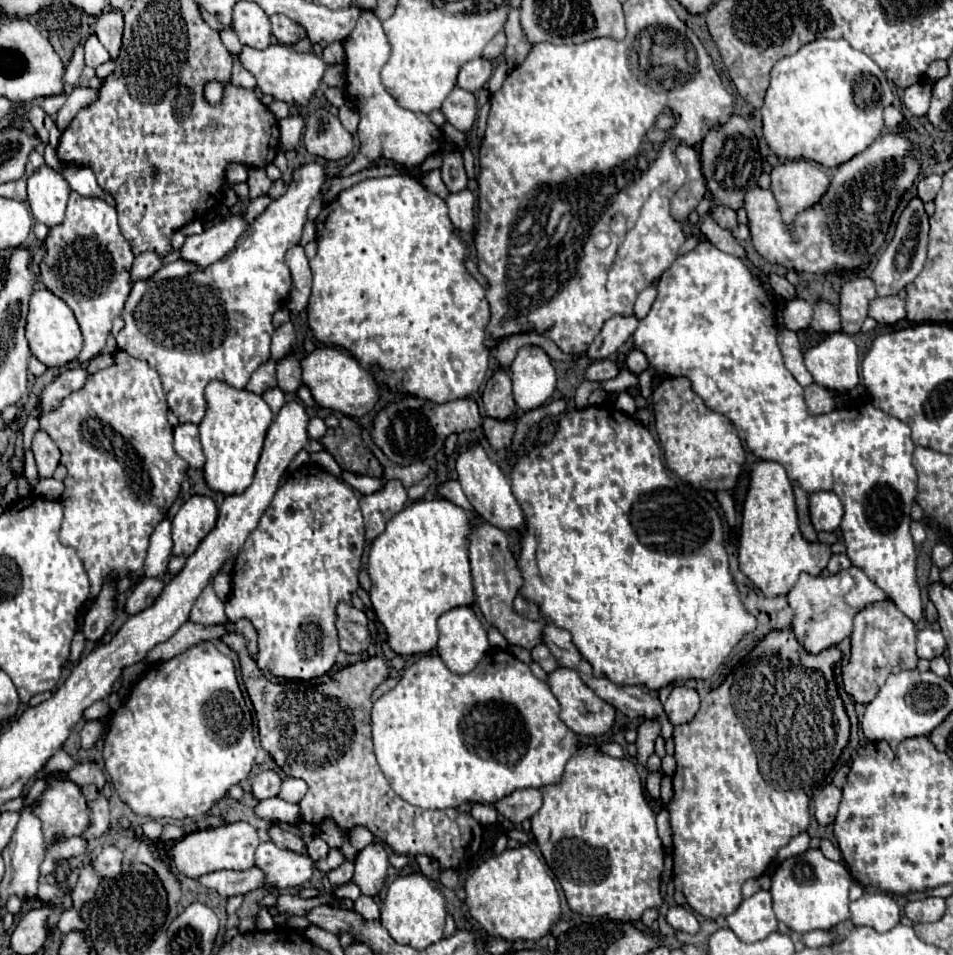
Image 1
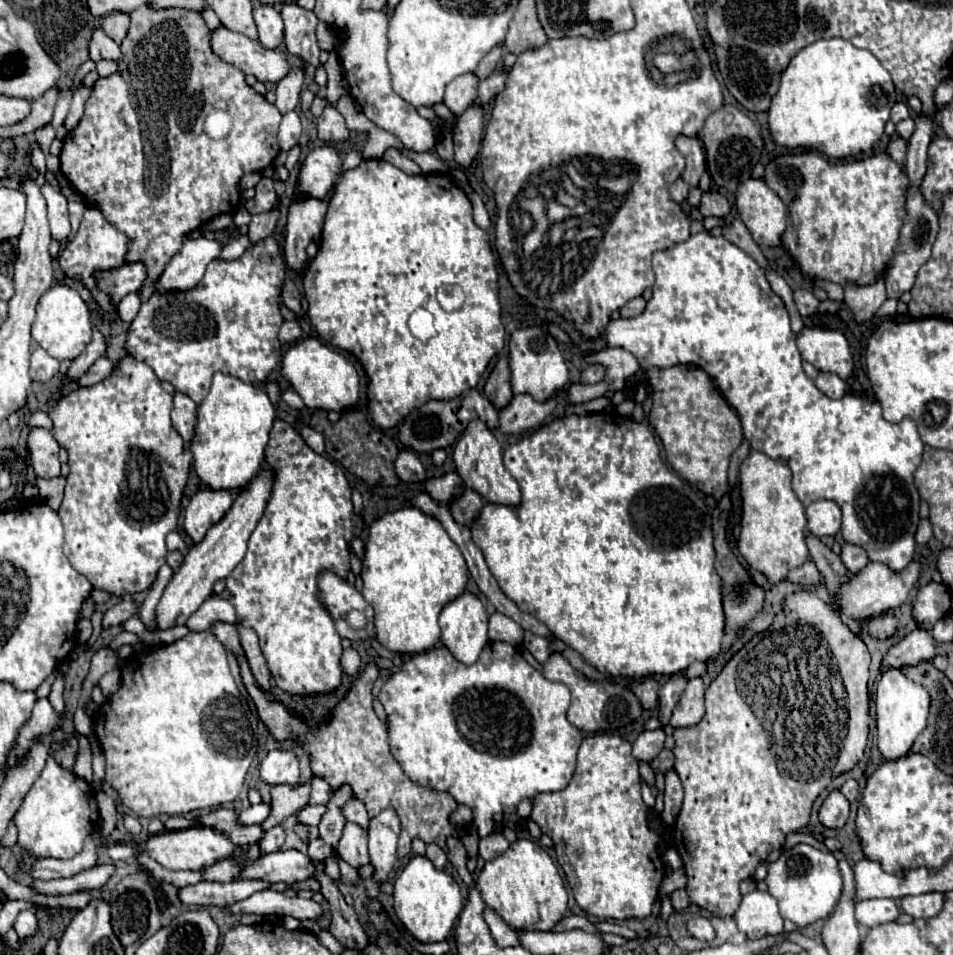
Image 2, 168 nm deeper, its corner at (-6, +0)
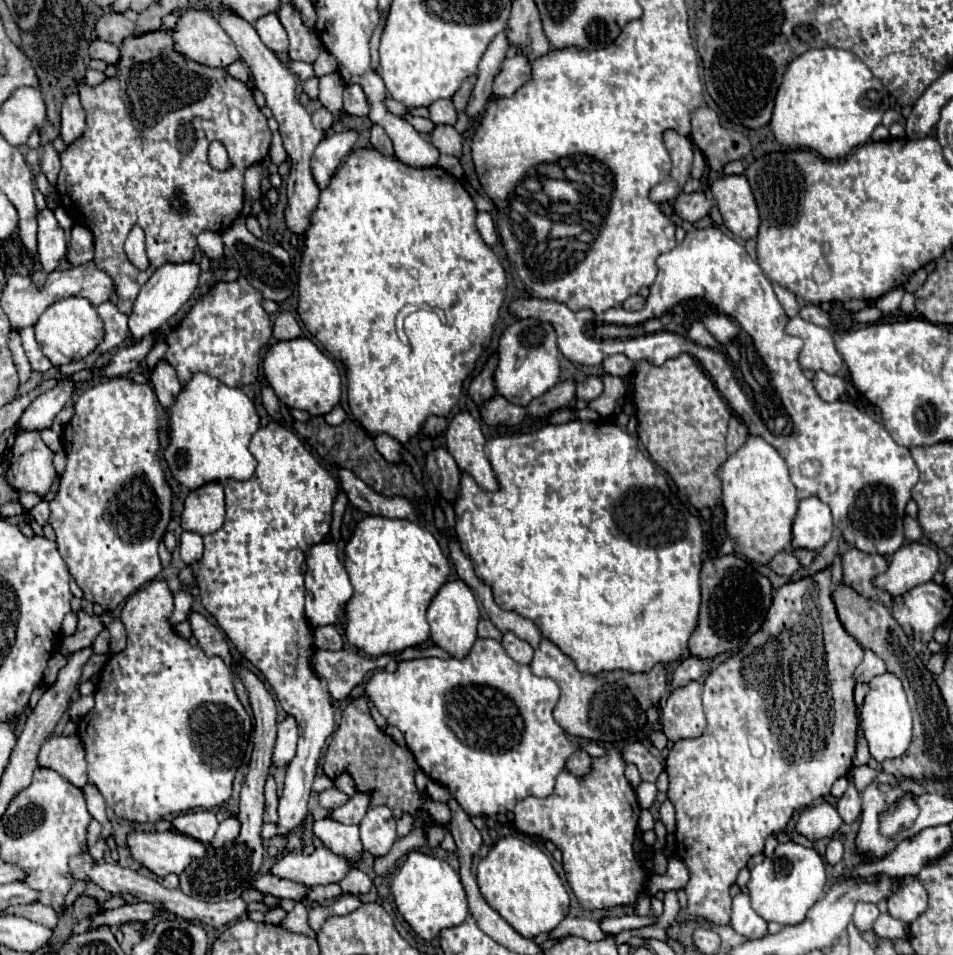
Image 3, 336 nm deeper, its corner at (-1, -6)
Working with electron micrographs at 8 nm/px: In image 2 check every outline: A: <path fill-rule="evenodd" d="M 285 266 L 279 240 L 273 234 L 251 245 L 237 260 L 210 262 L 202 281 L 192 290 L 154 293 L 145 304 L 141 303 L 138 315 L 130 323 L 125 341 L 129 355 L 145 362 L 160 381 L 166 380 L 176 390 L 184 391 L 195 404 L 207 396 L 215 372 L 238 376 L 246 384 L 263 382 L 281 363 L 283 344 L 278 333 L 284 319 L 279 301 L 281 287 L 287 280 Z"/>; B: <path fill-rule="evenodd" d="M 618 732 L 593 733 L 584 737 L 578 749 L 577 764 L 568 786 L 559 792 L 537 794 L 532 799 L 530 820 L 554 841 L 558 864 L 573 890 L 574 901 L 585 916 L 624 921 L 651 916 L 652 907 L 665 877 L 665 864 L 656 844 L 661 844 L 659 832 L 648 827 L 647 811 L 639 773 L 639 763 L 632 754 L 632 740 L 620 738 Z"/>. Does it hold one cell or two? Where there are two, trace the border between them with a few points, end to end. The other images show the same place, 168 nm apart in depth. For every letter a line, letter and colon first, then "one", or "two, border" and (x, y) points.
A: one
B: one

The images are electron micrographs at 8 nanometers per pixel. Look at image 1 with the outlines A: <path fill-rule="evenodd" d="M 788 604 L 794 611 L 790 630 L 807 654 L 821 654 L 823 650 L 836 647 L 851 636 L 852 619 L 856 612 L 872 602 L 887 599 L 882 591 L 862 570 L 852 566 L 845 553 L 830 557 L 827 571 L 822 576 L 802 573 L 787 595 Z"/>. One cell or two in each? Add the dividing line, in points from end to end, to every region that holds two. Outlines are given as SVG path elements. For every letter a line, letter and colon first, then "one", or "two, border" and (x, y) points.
A: two, border (851, 566), (841, 569), (832, 575), (826, 573)

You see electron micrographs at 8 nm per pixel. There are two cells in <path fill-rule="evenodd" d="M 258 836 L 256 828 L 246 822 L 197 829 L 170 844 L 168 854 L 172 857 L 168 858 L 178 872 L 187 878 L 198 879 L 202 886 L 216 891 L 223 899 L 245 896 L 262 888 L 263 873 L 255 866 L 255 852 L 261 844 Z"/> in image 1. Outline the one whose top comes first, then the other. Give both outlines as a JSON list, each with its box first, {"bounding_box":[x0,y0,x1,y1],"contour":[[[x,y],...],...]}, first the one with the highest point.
[{"bounding_box":[168,822,261,879],"contour":[[[246,822],[224,823],[218,827],[197,829],[170,844],[168,854],[172,857],[168,858],[178,872],[192,879],[222,870],[249,870],[255,866],[255,852],[261,844],[258,836],[256,828]]]},{"bounding_box":[198,866,263,899],"contour":[[[254,866],[249,870],[222,870],[211,874],[204,874],[198,882],[206,888],[216,891],[223,899],[234,896],[245,896],[249,892],[262,888],[263,873]]]}]

